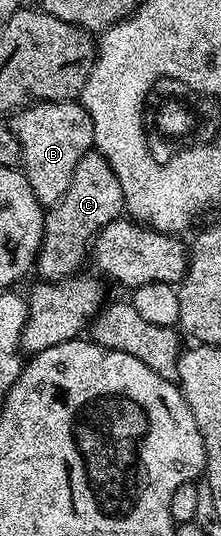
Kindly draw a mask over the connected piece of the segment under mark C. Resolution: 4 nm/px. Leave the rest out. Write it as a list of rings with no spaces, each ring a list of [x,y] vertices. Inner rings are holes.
[[[96,149],[89,150],[75,166],[74,176],[63,197],[45,211],[45,232],[37,251],[36,274],[41,274],[40,278],[47,283],[74,278],[82,270],[81,262],[84,259],[86,262],[95,236],[124,211],[123,189],[119,189],[115,169],[111,169]]]

